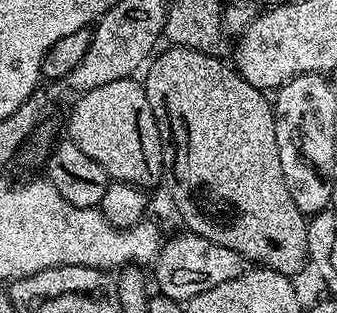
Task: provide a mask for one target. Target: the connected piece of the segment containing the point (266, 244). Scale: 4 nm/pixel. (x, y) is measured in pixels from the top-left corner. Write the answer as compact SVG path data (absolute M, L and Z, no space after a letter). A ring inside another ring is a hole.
M176 46L166 47L166 52L158 51L152 57L148 65L149 73L143 76L147 102L151 102L151 110L157 119L157 125L161 131L161 152L165 155L165 167L167 169L167 184L169 180L169 196L181 215L181 220L186 229L197 235L213 239L219 246L227 246L227 250L235 250L235 254L243 254L243 258L252 265L270 268L279 274L293 278L301 267L306 267L309 251L307 250L307 217L305 213L295 206L291 198L291 190L287 190L287 182L283 182L283 166L279 166L279 146L275 146L275 118L273 117L273 106L268 96L262 89L251 86L251 82L244 80L236 67L225 65L226 61L220 56L209 56L206 52L197 52L194 48L179 48ZM200 192L206 192L213 200L226 200L233 204L233 217L226 224L217 224L213 228L213 220L201 213L201 204L196 198Z

